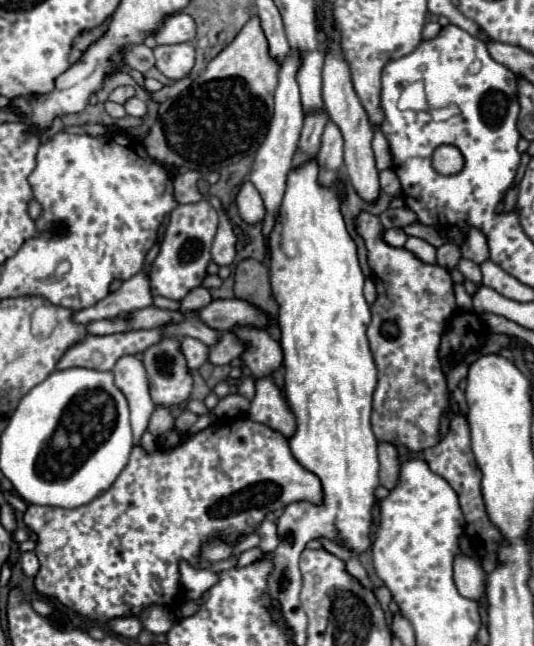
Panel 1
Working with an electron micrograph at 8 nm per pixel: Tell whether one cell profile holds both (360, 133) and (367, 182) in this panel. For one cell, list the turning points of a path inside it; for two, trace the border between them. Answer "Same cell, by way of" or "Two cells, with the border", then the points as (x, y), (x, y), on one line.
Same cell, by way of (364, 158)

